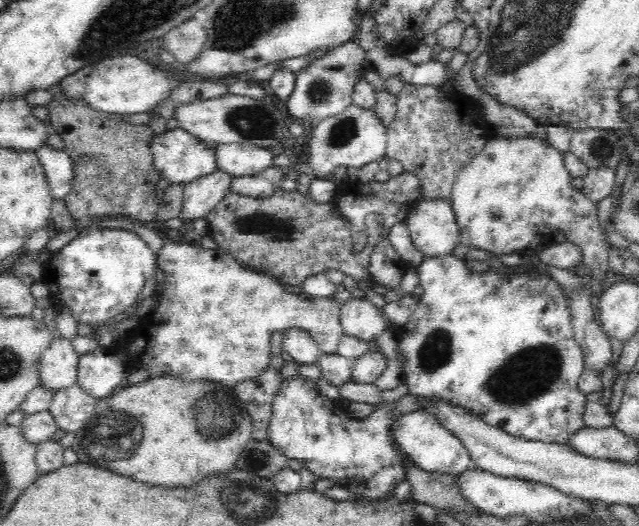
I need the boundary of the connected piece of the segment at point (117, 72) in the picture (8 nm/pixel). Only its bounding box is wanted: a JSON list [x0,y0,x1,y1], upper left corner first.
[59,54,183,115]

